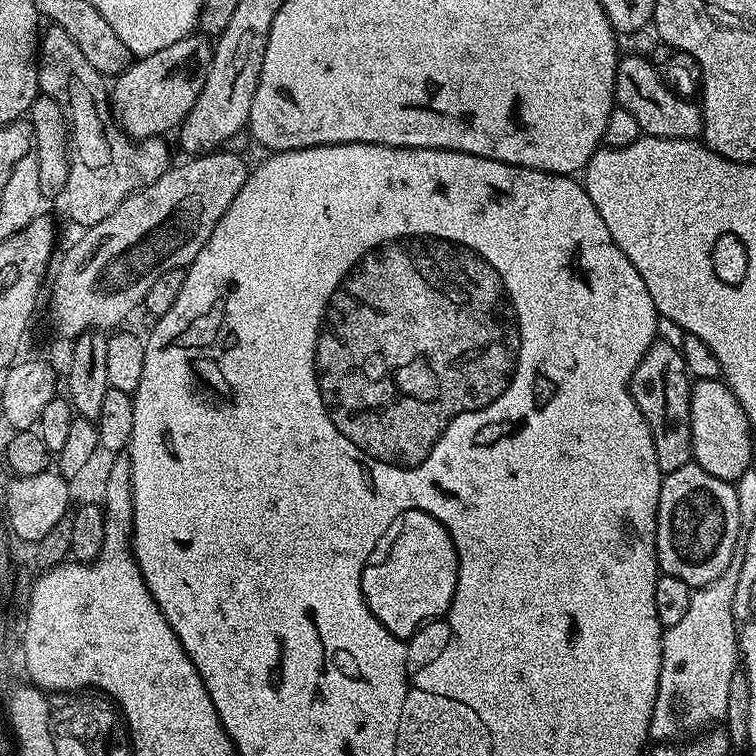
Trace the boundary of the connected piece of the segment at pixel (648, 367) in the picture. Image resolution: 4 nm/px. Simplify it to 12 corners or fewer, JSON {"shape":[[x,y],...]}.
{"shape":[[653,340],[628,391],[661,473],[693,463],[692,384],[680,350]]}

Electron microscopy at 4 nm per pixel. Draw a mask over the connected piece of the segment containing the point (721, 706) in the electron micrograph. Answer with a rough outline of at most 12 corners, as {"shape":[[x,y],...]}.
{"shape":[[740,566],[695,589],[666,629],[648,731],[723,721],[738,670]]}

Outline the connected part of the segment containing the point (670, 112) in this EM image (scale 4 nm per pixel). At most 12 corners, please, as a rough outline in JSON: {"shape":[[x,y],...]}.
{"shape":[[621,55],[616,104],[646,136],[695,140],[704,114],[655,63]]}

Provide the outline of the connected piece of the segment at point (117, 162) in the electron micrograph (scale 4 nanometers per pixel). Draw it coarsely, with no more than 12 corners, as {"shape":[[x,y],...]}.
{"shape":[[55,26],[39,91],[68,123],[62,203],[77,229],[110,218],[173,160],[112,119],[105,77]]}

